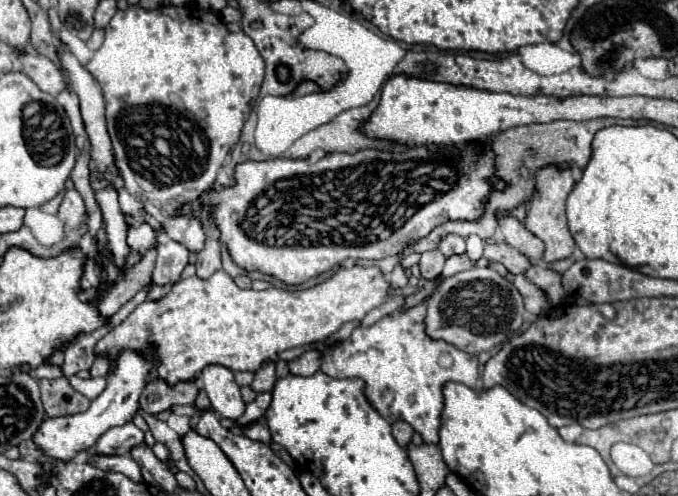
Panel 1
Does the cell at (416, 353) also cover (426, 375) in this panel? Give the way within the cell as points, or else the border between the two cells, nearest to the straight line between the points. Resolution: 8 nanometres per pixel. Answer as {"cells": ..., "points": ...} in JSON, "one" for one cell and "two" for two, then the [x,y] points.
{"cells":"one","points":[[427,369]]}

